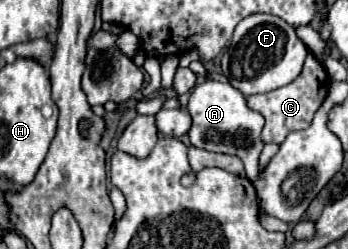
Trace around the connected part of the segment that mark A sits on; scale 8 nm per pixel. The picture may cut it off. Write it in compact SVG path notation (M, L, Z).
M207 79L205 83L195 85L195 89L189 97L187 111L193 117L193 125L189 129L191 145L205 149L205 151L213 151L213 153L237 155L245 163L247 177L253 181L253 177L257 177L257 169L259 169L259 155L265 147L265 143L261 139L265 119L261 113L247 107L245 95L239 89L235 89L231 83Z

